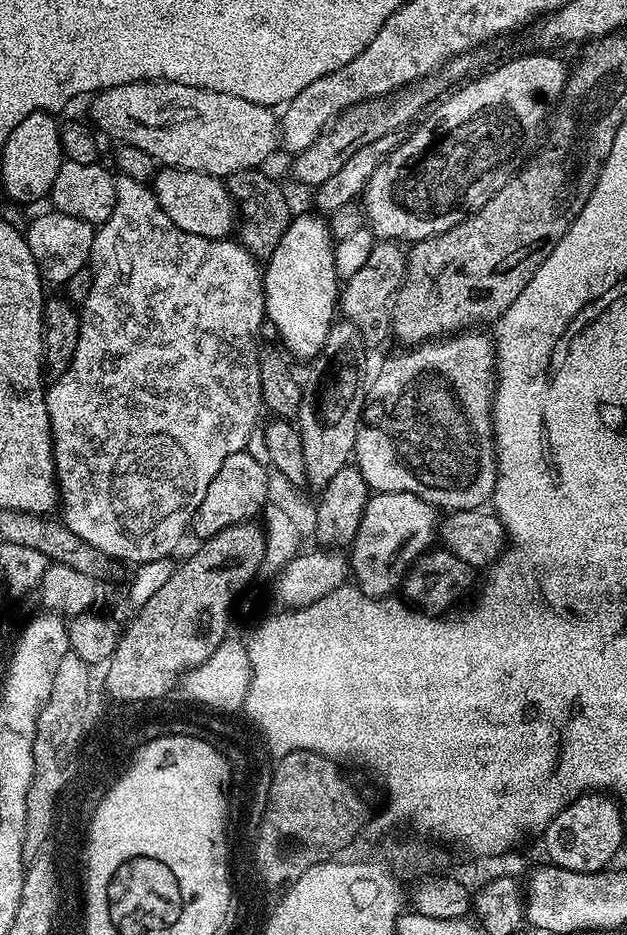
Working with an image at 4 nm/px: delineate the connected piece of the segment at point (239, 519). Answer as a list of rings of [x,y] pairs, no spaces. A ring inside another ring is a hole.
[[[245,450],[238,454],[230,454],[230,458],[226,458],[226,462],[222,462],[218,474],[214,474],[214,482],[210,482],[206,495],[202,497],[202,506],[198,506],[198,510],[192,515],[190,532],[191,535],[197,536],[197,541],[208,540],[214,534],[235,524],[247,524],[263,513],[269,503],[269,469],[261,457],[260,461],[258,457],[251,456],[250,453],[251,451]]]

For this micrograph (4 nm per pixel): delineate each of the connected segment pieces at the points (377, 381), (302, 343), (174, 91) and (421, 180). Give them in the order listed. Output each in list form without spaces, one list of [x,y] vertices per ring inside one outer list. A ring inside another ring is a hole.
[[[465,330],[459,334],[453,334],[447,338],[438,340],[430,340],[427,344],[418,344],[409,347],[407,350],[400,350],[397,356],[392,356],[380,368],[380,373],[372,380],[372,385],[367,385],[366,399],[362,404],[362,411],[360,413],[360,425],[356,431],[356,451],[354,453],[354,466],[362,474],[364,481],[368,483],[369,489],[372,492],[401,492],[402,494],[414,494],[418,498],[422,498],[433,508],[437,510],[463,510],[466,508],[475,508],[477,510],[483,509],[485,505],[492,499],[492,491],[496,485],[496,442],[492,435],[492,393],[494,391],[494,340],[491,335],[483,336],[483,331],[480,330]]]
[[[297,215],[282,242],[270,254],[262,268],[264,310],[267,323],[276,327],[279,343],[300,360],[313,360],[324,351],[324,343],[338,316],[338,297],[342,281],[334,270],[334,239],[329,221],[323,215]]]
[[[140,80],[136,84],[105,88],[103,92],[95,93],[91,100],[91,123],[105,137],[113,136],[120,144],[138,146],[138,150],[146,150],[146,154],[153,156],[161,165],[205,172],[221,178],[227,178],[238,170],[260,168],[263,160],[278,148],[282,136],[277,113],[275,116],[269,105],[246,102],[246,98],[238,98],[234,94],[182,86],[169,80]]]
[[[556,54],[538,55],[542,56],[520,56],[517,60],[508,60],[501,68],[477,80],[461,83],[457,92],[448,97],[445,95],[415,125],[416,132],[401,139],[399,146],[384,159],[378,170],[374,170],[370,182],[364,187],[362,207],[373,237],[381,241],[415,242],[442,234],[463,224],[472,213],[486,206],[488,199],[502,190],[502,186],[506,186],[506,182],[510,182],[510,178],[524,167],[537,151],[542,129],[550,116],[550,106],[559,101],[570,71],[569,65],[564,65]]]

